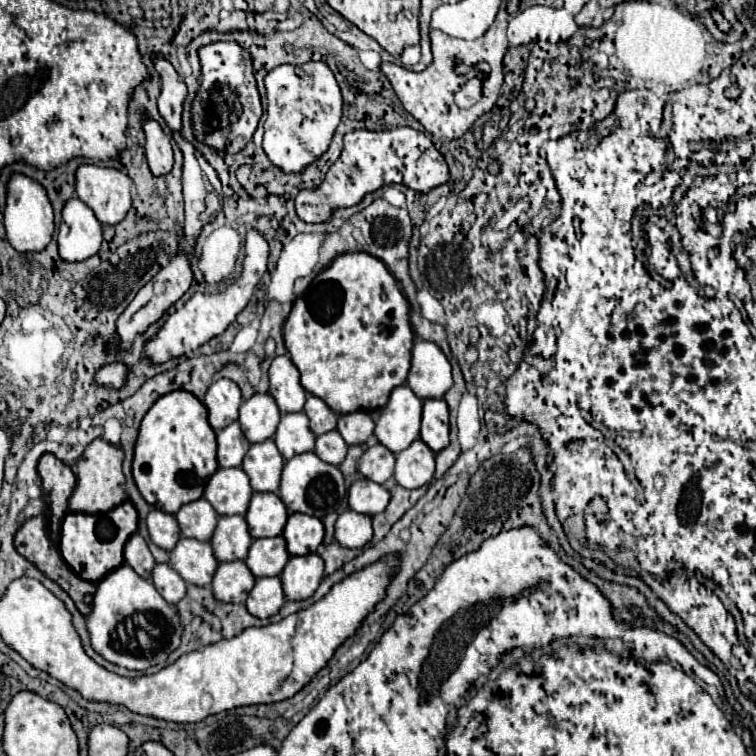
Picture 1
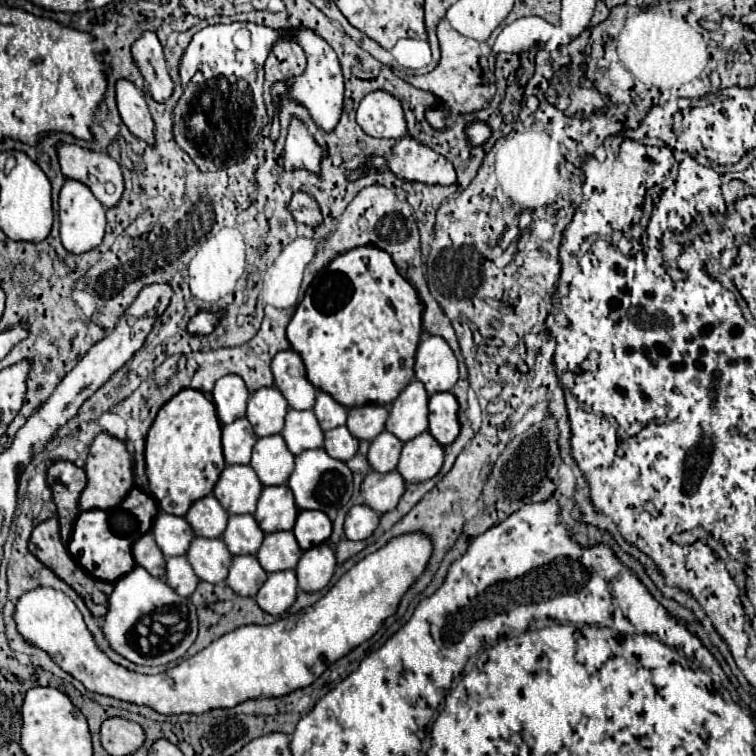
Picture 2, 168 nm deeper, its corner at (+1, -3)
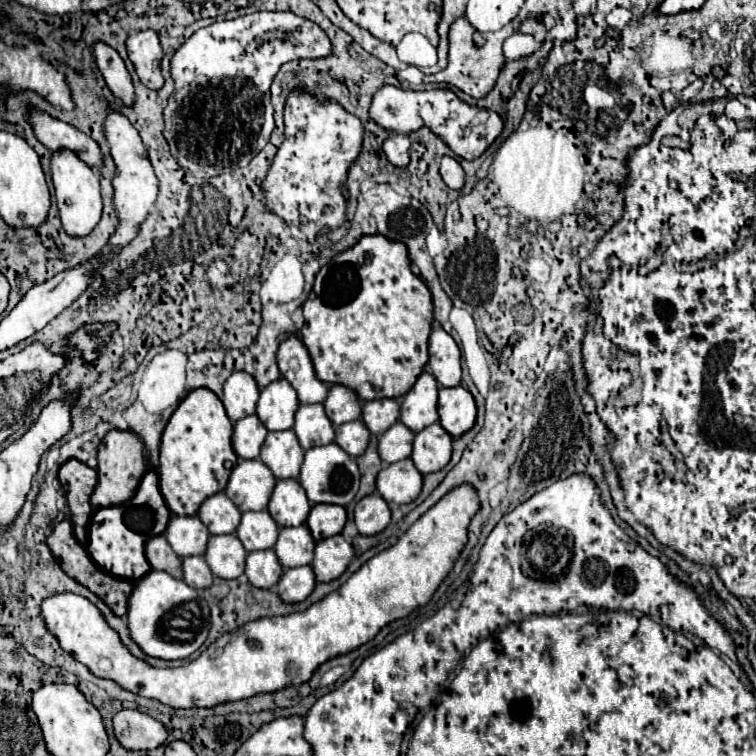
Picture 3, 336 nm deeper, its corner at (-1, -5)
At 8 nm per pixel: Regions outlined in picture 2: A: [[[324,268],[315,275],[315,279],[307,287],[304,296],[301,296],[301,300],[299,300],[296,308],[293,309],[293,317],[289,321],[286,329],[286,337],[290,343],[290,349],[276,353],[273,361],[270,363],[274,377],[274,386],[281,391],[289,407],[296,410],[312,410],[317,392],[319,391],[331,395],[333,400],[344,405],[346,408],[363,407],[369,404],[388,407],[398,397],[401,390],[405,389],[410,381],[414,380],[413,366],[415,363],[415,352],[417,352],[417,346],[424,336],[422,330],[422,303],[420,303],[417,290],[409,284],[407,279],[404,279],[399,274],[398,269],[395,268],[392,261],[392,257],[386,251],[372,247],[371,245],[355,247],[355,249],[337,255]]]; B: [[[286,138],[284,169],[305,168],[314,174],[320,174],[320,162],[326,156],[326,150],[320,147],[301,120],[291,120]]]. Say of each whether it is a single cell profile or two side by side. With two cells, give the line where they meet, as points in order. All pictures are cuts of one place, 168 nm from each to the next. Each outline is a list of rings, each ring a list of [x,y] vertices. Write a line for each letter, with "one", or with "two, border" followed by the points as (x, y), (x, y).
A: two, border (290, 348), (300, 357), (304, 365), (305, 377), (319, 390)
B: one

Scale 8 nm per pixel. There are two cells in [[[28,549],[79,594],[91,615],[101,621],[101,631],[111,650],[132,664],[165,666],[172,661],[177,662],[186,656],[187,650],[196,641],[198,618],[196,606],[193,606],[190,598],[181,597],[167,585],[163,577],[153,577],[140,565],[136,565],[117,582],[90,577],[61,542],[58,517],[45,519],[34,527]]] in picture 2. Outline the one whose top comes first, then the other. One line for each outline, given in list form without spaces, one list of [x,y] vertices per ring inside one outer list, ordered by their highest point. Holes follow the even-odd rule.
[[[53,516],[50,519],[45,519],[34,527],[28,542],[28,549],[45,567],[48,567],[59,579],[65,581],[69,587],[75,590],[75,592],[79,594],[79,597],[83,599],[83,602],[85,602],[91,615],[93,615],[96,620],[101,621],[101,618],[103,618],[108,609],[108,598],[113,592],[114,582],[101,581],[90,577],[89,574],[86,573],[85,570],[82,570],[81,566],[74,561],[74,557],[71,556],[67,546],[61,542],[58,517]]]
[[[140,565],[114,582],[108,609],[100,623],[111,650],[141,666],[165,666],[181,660],[198,635],[196,606],[190,598],[181,597],[163,577],[153,577]]]

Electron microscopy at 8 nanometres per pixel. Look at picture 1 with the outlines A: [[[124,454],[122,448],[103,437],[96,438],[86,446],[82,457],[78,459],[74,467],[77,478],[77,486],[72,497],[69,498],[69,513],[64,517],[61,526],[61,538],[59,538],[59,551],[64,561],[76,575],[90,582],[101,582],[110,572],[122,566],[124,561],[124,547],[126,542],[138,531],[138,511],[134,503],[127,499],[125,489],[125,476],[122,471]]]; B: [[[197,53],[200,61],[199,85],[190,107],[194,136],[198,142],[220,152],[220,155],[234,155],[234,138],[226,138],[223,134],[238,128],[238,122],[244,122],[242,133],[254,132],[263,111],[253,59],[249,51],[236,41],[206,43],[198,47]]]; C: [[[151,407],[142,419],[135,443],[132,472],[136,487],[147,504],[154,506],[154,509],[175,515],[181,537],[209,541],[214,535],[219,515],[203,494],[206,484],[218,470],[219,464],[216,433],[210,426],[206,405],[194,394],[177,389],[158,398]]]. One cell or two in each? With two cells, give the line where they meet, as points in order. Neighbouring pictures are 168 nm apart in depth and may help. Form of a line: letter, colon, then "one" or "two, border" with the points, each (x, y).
A: two, border (127, 499), (111, 509), (100, 513), (69, 511)
B: one
C: two, border (202, 497), (189, 501), (174, 514)

